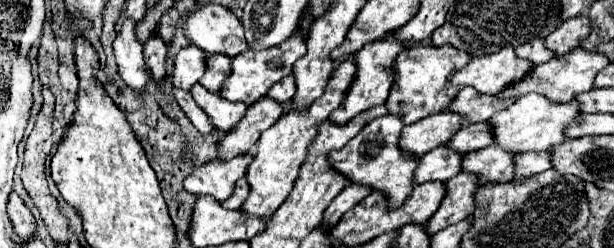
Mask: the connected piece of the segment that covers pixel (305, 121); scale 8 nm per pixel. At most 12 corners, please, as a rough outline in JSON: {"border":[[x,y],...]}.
{"border":[[340,62],[306,112],[258,140],[242,210],[268,218],[286,200],[308,146],[356,76]]}

